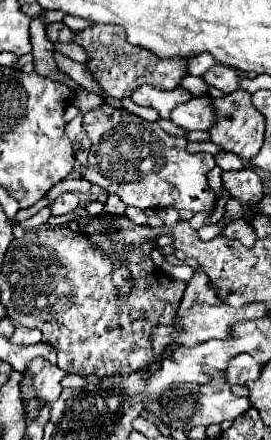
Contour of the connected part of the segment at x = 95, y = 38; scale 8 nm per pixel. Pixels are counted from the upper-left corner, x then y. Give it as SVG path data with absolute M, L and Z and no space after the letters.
M94 23L92 27L76 33L74 43L82 45L86 49L86 69L92 73L92 77L100 83L102 87L102 99L114 97L114 99L124 99L134 93L140 85L152 85L156 89L176 89L180 87L182 77L186 75L186 61L174 57L174 59L160 59L154 53L128 45L124 39L124 29L116 25L98 25Z

